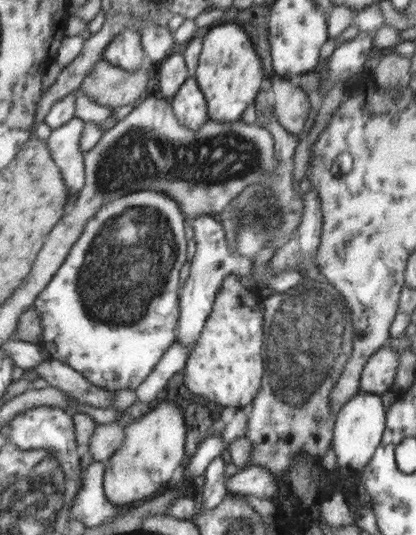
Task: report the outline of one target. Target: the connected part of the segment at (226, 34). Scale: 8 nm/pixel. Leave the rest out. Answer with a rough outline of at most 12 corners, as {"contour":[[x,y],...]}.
{"contour":[[240,26],[204,36],[195,78],[210,122],[240,120],[261,63]]}

